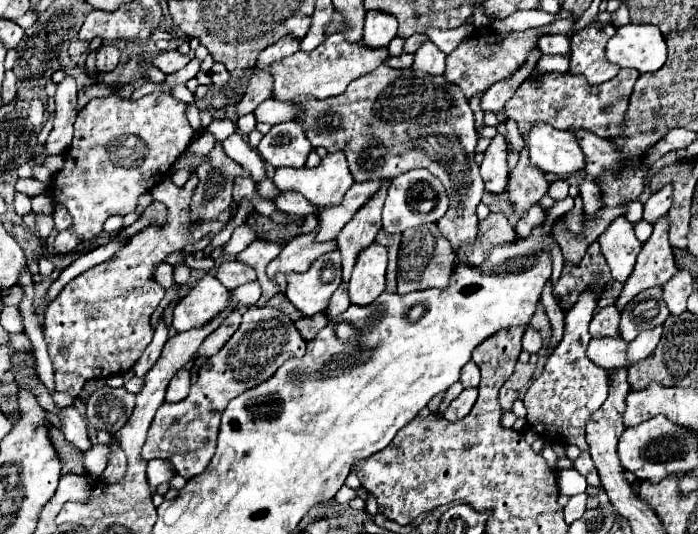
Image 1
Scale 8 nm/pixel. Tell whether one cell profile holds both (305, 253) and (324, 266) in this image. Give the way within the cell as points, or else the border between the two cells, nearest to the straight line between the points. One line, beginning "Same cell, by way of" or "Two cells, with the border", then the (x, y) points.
Two cells, with the border (283, 291), (287, 286), (286, 274), (288, 272), (308, 271), (309, 267), (319, 257), (338, 250)

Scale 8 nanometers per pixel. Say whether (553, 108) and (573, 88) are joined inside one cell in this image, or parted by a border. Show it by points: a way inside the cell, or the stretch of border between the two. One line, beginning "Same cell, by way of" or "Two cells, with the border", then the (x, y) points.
Same cell, by way of (571, 101)

